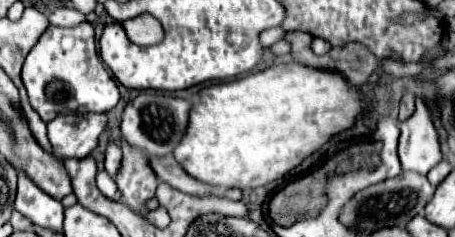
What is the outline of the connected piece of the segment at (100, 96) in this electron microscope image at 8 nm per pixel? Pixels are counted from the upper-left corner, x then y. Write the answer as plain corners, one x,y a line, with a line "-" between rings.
82,22
74,28
48,26
26,56
21,78
32,108
44,122
68,112
108,112
120,100
118,86
96,52
96,38
90,22

